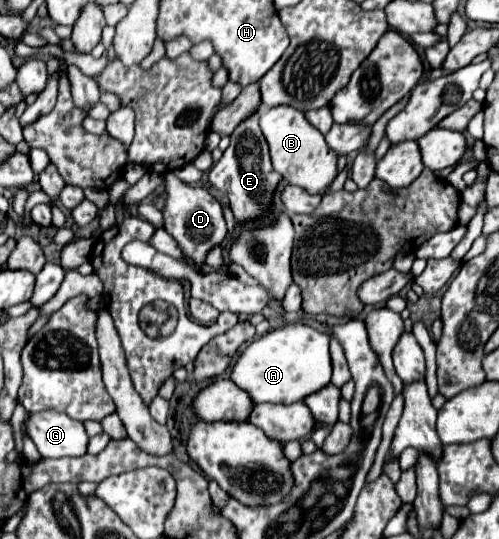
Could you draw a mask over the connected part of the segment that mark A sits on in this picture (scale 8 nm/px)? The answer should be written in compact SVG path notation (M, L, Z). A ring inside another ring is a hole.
M283 325L249 343L231 369L231 381L245 389L253 403L295 403L331 381L329 337L309 325Z

